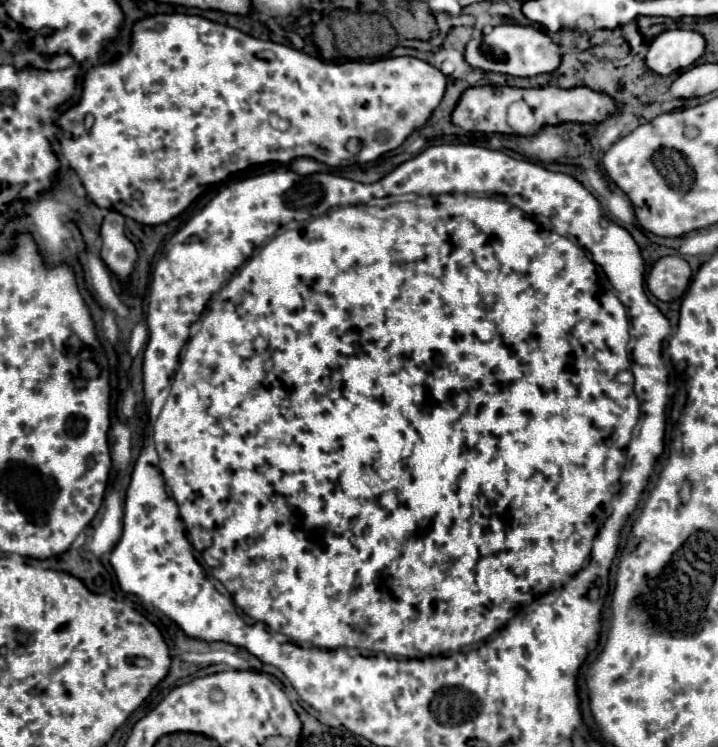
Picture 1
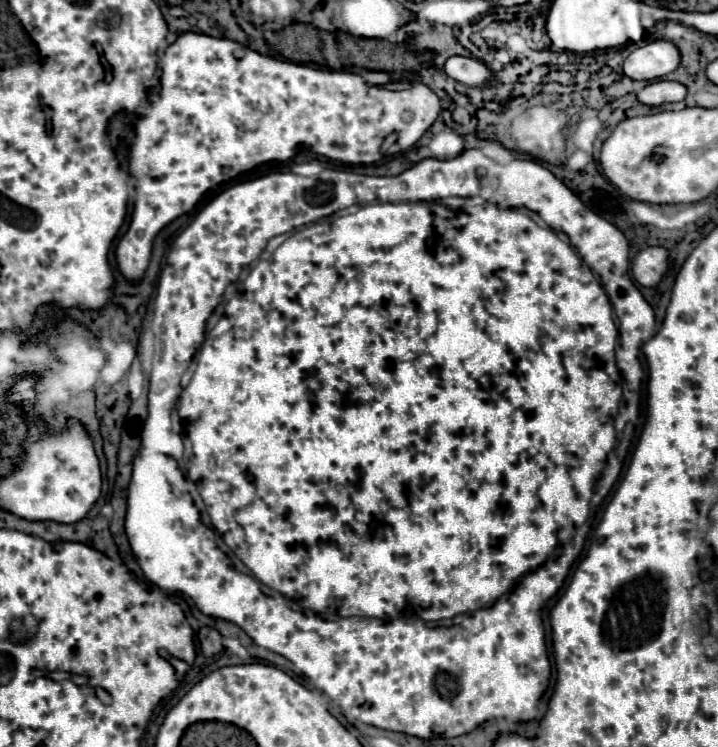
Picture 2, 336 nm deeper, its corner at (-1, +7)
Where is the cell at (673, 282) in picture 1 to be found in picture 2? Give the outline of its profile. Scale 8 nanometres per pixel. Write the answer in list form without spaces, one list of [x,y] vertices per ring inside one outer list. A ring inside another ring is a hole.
[[[651,246],[641,250],[633,260],[633,278],[641,286],[657,286],[669,266],[669,252],[663,246]]]

